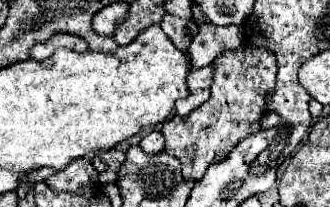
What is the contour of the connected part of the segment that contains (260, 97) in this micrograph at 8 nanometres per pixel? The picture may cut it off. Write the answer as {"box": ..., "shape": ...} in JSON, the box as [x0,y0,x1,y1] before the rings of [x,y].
{"box":[162,43,276,181],"shape":[[[242,43],[238,49],[220,53],[212,61],[212,69],[214,81],[210,99],[186,119],[172,117],[162,125],[166,137],[164,151],[180,161],[186,181],[200,181],[212,163],[224,161],[236,143],[260,129],[260,119],[266,113],[266,93],[276,87],[276,57],[272,57],[268,49]]]}

